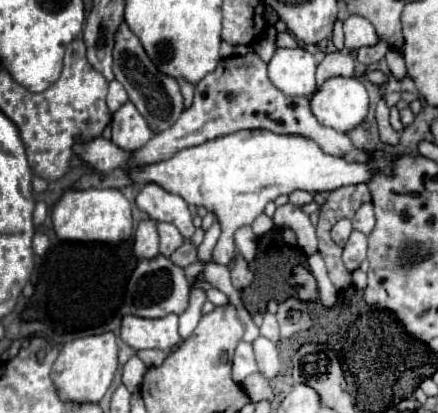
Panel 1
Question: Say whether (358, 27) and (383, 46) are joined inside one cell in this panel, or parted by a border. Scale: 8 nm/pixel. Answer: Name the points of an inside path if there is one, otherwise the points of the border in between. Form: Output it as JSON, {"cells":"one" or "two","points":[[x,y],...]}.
{"cells":"two","points":[[355,53],[360,48],[376,44],[379,37]]}

